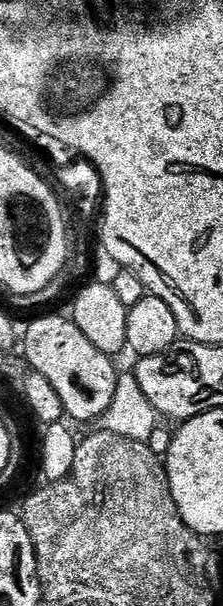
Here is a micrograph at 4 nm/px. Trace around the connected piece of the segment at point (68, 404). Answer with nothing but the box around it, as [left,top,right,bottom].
[21,316,120,423]

